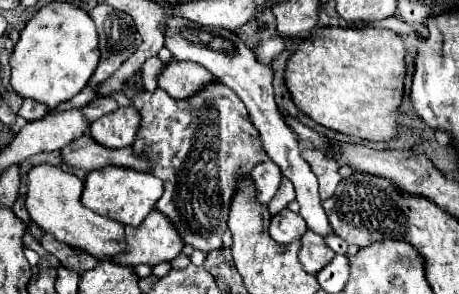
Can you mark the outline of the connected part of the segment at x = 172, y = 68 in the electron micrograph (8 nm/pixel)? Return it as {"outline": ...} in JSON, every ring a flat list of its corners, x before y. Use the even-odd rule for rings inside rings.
{"outline":[[174,59,160,69,156,83,168,95,182,99,182,97,192,97,198,89,202,89,202,85,206,85,214,79,216,77,208,69,202,69,202,65]]}

